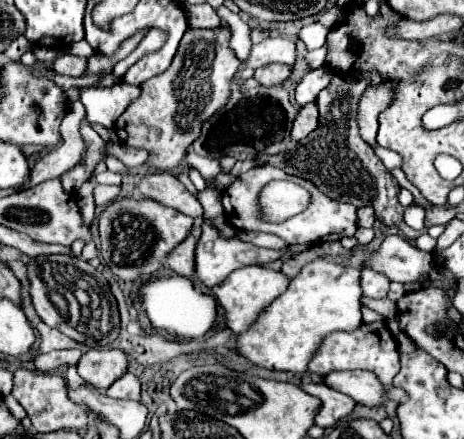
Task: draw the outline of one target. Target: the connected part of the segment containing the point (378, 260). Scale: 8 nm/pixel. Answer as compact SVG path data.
M388 236L382 246L364 260L364 268L384 274L390 282L418 282L432 266L432 254L418 250L400 236Z

